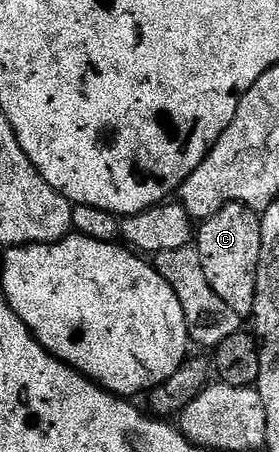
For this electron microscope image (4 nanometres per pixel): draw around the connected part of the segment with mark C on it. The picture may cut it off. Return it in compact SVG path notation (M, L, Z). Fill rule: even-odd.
M228 202L222 210L215 212L210 218L206 218L200 223L199 229L195 234L195 245L199 252L199 260L203 260L203 273L207 275L207 284L211 284L211 288L215 288L215 293L217 293L242 320L248 319L255 308L255 280L257 279L257 269L259 268L259 248L261 247L261 220L258 211L249 210L242 202Z

